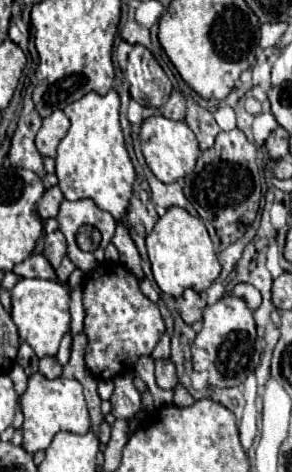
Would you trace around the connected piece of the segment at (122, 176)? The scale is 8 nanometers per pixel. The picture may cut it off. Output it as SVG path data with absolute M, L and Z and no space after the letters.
M111 89L105 95L99 95L95 91L87 93L85 97L77 99L75 103L67 105L63 113L69 117L71 127L67 135L61 139L57 147L57 179L59 187L69 201L77 201L83 197L89 197L97 203L99 209L109 211L117 221L117 231L113 237L115 247L119 249L121 263L137 277L137 281L145 279L145 273L141 269L141 257L139 251L129 237L127 227L121 223L123 211L127 211L127 203L131 199L133 181L135 181L135 169L127 155L123 131L119 125L119 95L115 89Z

